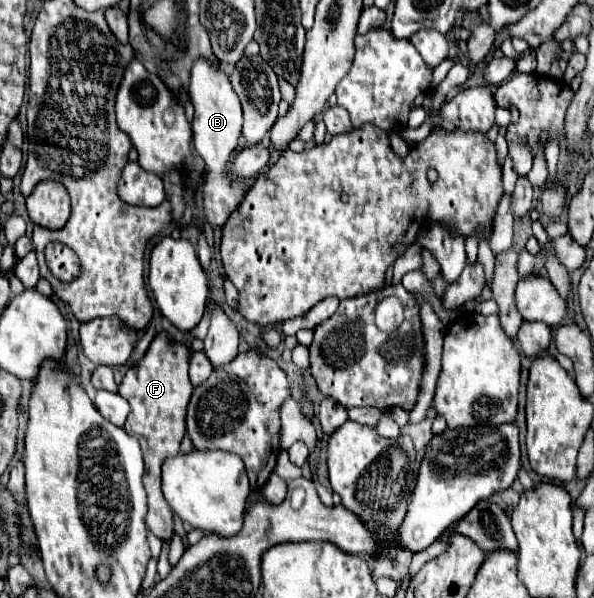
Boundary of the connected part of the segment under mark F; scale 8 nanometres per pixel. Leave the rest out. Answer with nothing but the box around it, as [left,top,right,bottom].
[119,334,193,540]

